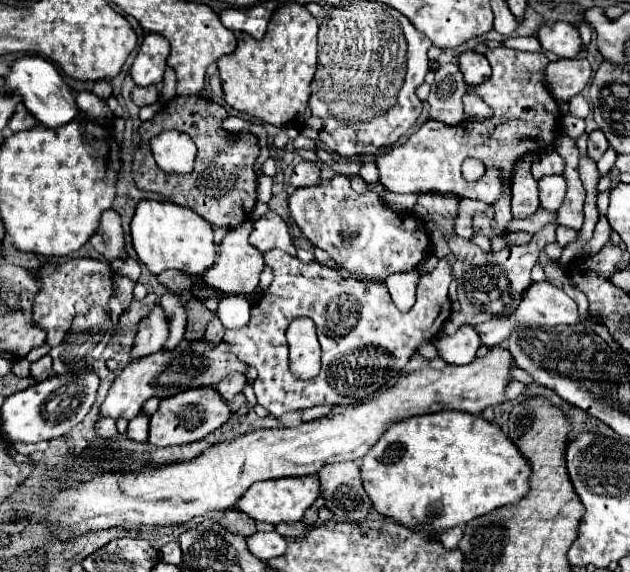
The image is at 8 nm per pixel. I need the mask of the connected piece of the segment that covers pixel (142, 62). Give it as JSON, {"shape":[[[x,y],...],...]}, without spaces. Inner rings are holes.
{"shape":[[[146,35],[134,59],[130,75],[138,87],[162,83],[170,45],[162,35]]]}

